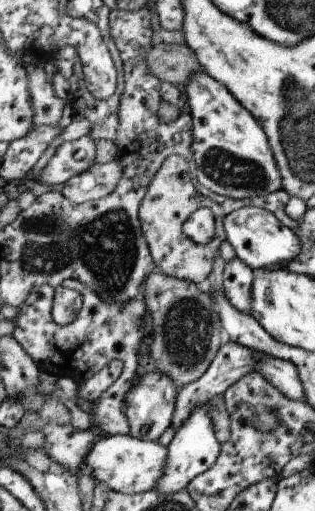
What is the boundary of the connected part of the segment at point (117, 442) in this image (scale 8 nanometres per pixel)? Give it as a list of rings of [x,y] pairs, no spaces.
[[[127,433],[107,435],[92,443],[85,455],[83,469],[96,480],[107,485],[112,491],[124,495],[141,494],[150,491],[159,478],[165,464],[166,448],[158,442],[142,441]]]

